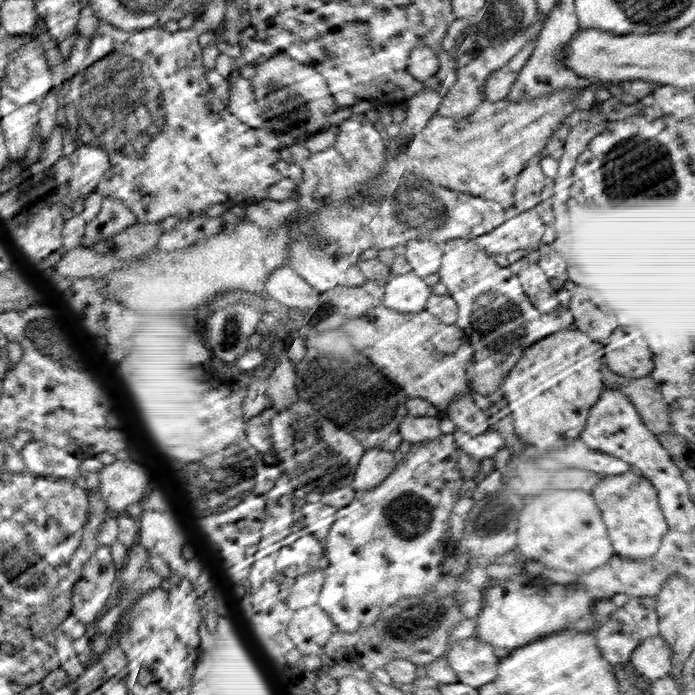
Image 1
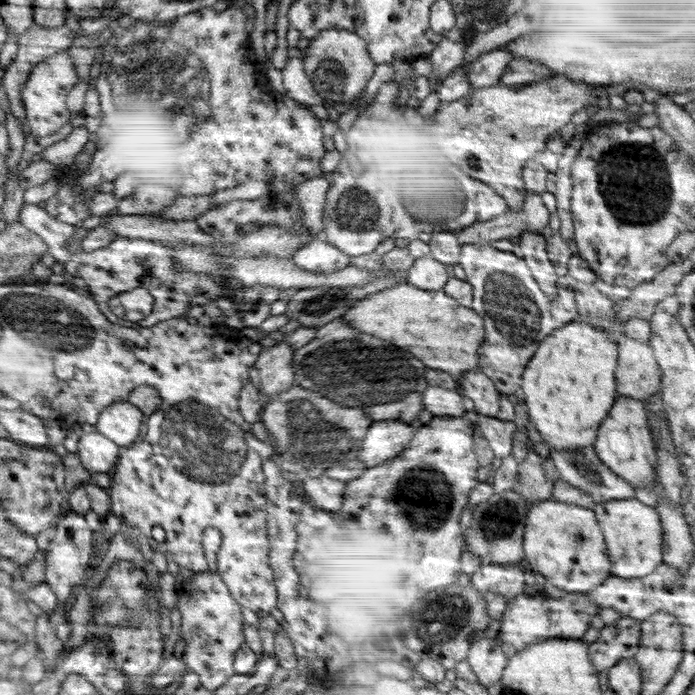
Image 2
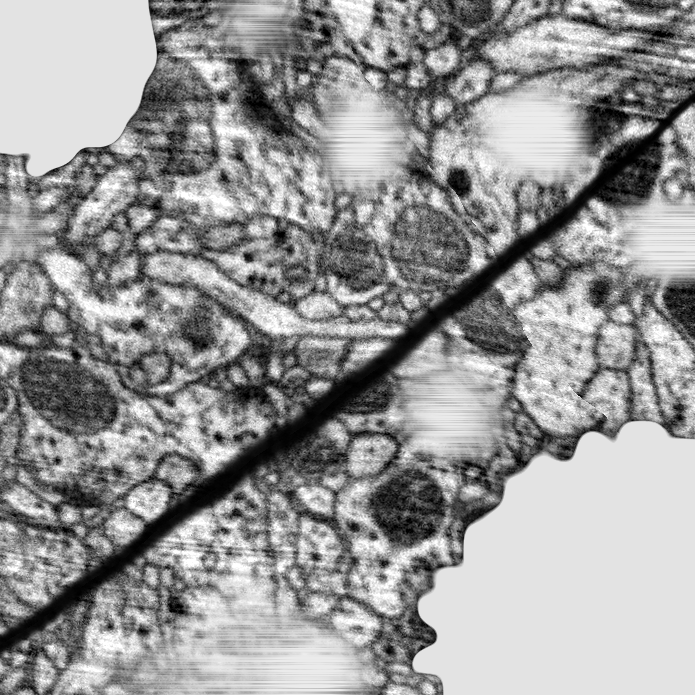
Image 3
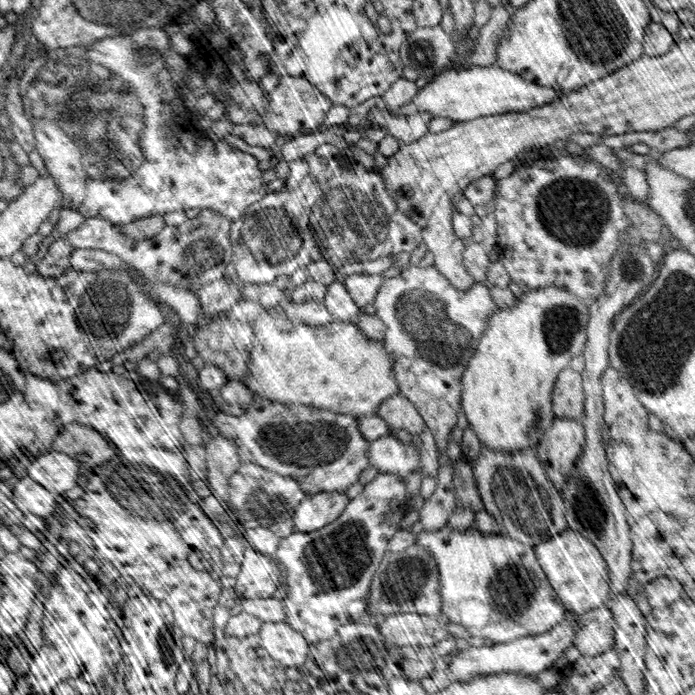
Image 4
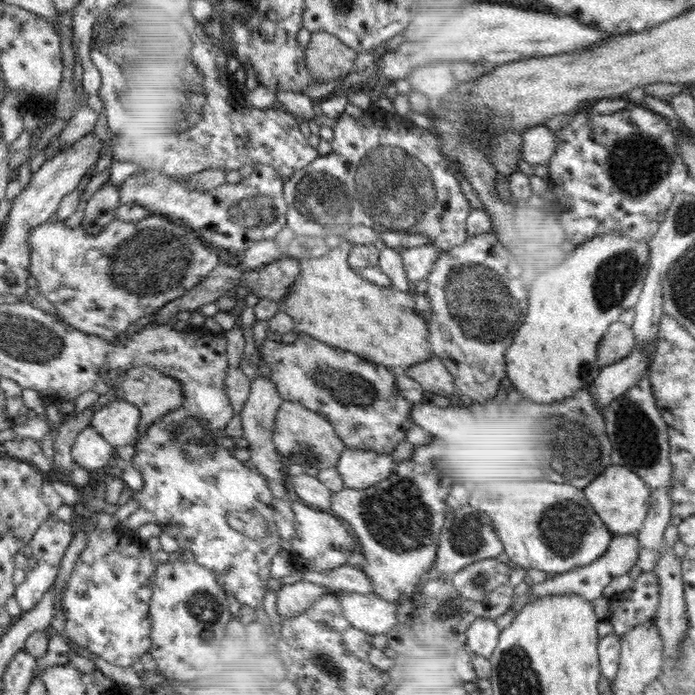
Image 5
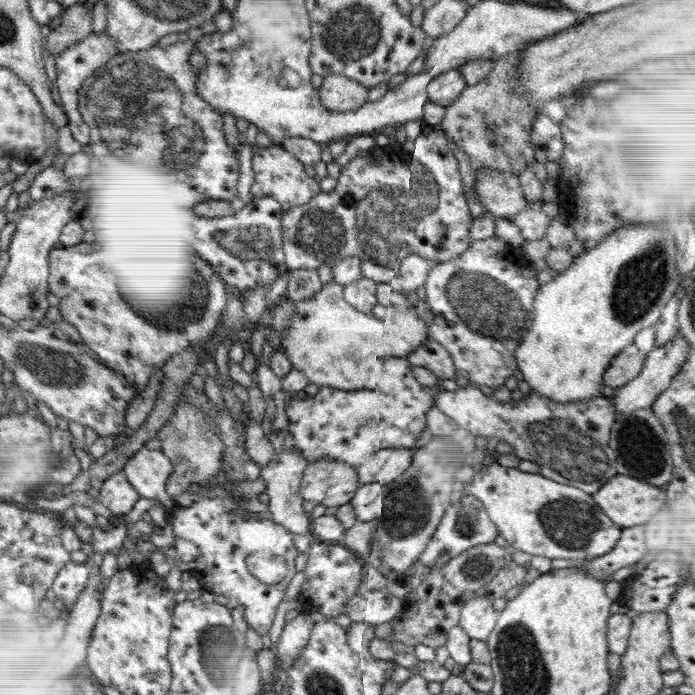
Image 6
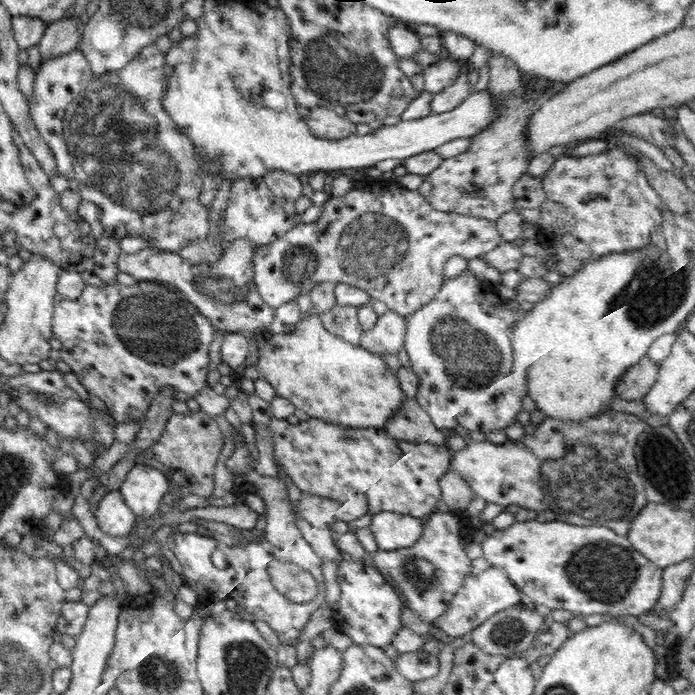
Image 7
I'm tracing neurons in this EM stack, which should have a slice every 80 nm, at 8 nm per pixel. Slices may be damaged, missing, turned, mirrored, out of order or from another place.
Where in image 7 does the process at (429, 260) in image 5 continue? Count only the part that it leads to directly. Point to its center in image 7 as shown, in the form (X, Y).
(390, 334)

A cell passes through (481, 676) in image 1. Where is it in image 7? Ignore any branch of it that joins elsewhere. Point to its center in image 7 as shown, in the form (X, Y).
(513, 677)

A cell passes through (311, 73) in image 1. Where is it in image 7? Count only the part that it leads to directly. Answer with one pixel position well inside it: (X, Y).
(325, 123)

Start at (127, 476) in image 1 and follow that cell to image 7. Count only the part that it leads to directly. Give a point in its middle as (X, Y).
(113, 516)

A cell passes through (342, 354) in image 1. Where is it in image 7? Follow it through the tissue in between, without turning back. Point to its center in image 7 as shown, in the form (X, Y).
(367, 472)

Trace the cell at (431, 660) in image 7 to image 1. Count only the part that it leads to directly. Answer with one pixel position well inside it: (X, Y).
(310, 629)

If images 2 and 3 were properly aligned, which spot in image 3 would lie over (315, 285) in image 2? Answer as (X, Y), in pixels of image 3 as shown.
(321, 335)

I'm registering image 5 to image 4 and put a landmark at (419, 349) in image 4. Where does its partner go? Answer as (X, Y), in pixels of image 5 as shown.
(465, 326)

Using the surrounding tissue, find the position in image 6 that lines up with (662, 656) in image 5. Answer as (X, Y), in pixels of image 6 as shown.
(673, 632)

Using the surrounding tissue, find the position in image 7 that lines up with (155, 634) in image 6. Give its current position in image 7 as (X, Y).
(182, 655)

